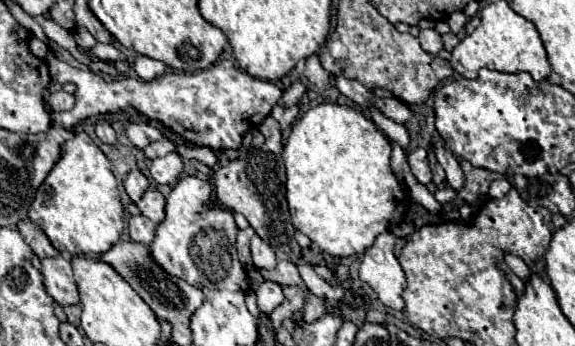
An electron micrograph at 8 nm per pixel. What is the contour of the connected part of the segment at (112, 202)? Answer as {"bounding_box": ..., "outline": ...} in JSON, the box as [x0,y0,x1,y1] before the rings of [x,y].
{"bounding_box":[29,133,125,257],"outline":[[[75,133],[75,137],[63,145],[61,159],[31,203],[29,219],[41,227],[59,253],[93,257],[109,251],[119,241],[125,221],[117,179],[109,159],[87,133]]]}

